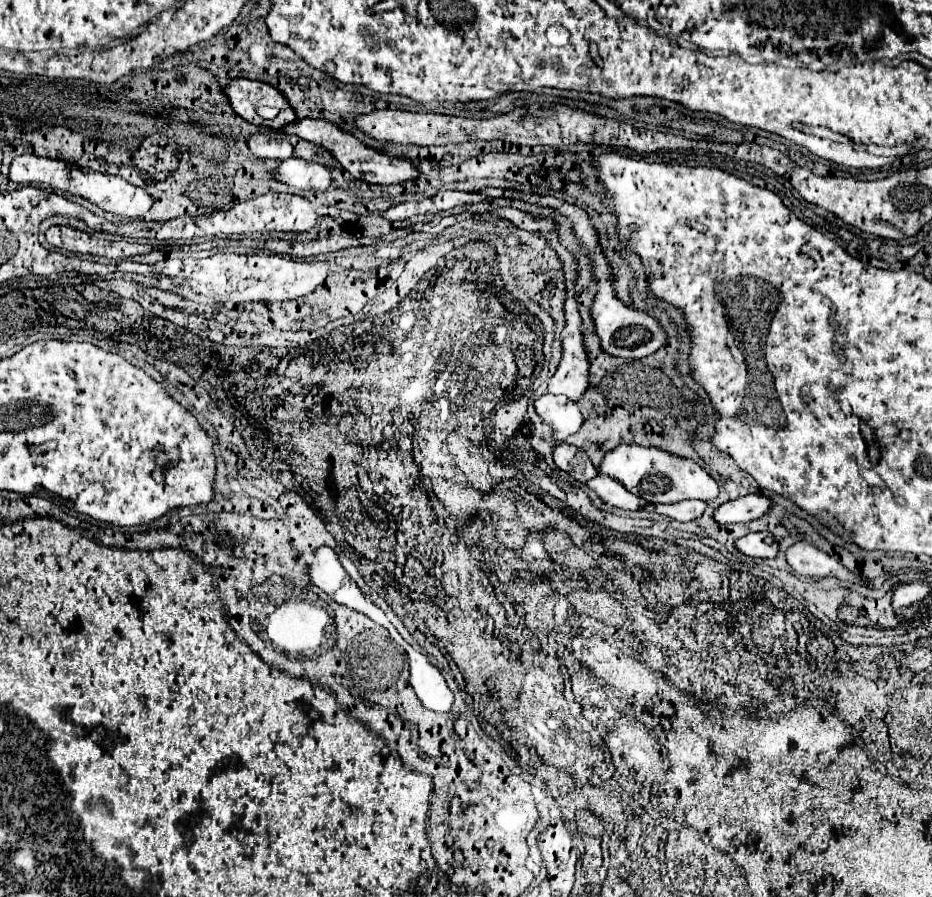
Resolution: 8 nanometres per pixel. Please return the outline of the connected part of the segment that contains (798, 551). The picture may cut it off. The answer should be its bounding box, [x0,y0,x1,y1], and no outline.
[787,543,849,579]

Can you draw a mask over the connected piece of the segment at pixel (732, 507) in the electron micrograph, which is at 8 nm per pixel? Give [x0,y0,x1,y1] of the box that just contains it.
[713,493,771,525]

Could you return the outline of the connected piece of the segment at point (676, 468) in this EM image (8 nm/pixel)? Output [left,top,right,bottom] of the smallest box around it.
[597,445,719,503]

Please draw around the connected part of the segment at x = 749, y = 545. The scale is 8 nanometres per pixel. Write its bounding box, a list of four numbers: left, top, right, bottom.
[735,531,779,557]

